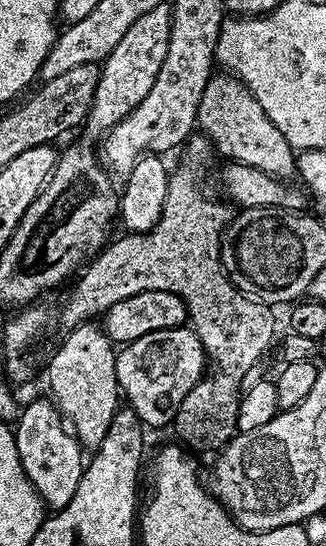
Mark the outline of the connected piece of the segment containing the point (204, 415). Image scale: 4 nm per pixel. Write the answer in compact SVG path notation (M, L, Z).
M196 133L184 144L182 154L184 167L173 170L168 176L158 223L148 232L124 233L121 239L113 238L93 258L97 259L79 272L80 280L78 275L71 284L68 304L60 311L60 327L61 332L72 331L103 316L105 311L118 305L118 301L126 301L126 297L138 293L169 291L177 295L186 305L190 326L205 349L210 370L190 393L186 393L174 428L185 448L216 453L237 434L242 384L271 345L272 338L273 343L277 338L276 319L269 304L259 303L237 291L220 263L220 237L230 218L229 204L211 199L200 184L204 179L204 163L214 156L212 144L203 134Z

